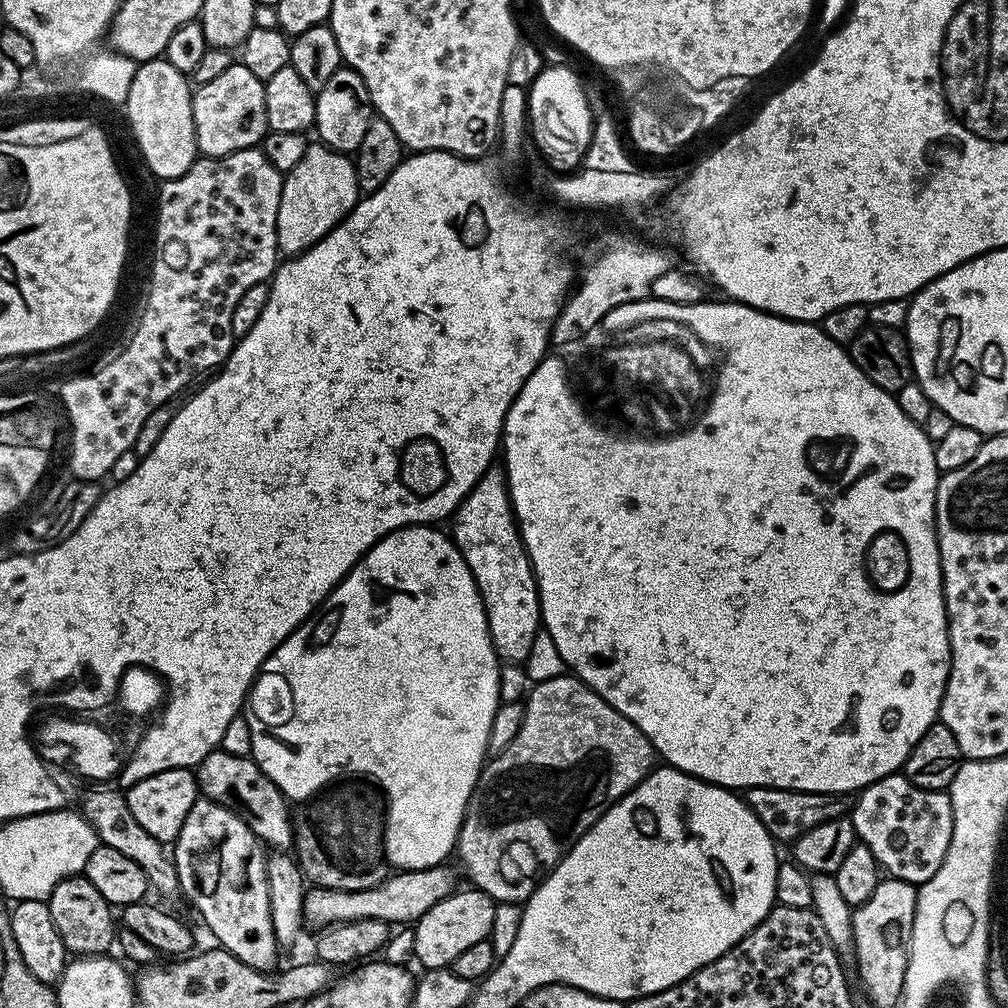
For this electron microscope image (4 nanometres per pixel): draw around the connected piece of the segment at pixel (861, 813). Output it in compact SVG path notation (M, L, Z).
M903 774L887 776L863 789L851 805L850 819L857 841L868 847L881 869L893 880L905 880L917 886L926 883L938 874L938 866L942 866L946 850L950 850L952 800L947 791L922 790L922 786L914 786Z

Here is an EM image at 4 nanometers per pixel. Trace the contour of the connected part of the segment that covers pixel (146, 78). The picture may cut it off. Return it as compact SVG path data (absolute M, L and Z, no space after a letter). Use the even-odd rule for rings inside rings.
M163 58L143 61L136 69L134 82L130 82L130 94L126 101L128 124L132 127L132 136L149 170L160 176L161 181L186 174L186 170L190 170L198 158L192 109L193 91L189 77L174 70L174 66L170 66L170 62Z

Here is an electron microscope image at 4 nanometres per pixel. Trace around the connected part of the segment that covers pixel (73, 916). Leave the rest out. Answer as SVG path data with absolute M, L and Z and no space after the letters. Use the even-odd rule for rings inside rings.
M87 878L64 880L58 886L54 886L54 890L49 894L46 903L50 910L50 918L54 918L54 926L69 953L75 954L77 957L103 956L109 951L108 947L111 944L113 947L118 931L117 921L116 924L112 921L113 905L108 904L106 898L102 898L102 894L98 894L98 890L94 890L94 886Z

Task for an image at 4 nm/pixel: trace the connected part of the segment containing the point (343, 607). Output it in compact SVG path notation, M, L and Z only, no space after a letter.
M427 524L400 528L389 536L382 537L376 545L369 548L368 553L348 571L348 575L324 597L324 603L285 640L280 641L264 659L263 669L256 677L246 700L246 715L252 735L251 759L256 761L266 778L270 778L270 782L274 782L274 786L278 786L278 790L289 801L311 801L341 778L373 776L377 780L375 783L386 797L384 854L387 863L392 863L393 869L409 872L443 864L449 859L447 856L451 852L453 855L468 799L488 756L490 722L494 722L496 709L501 705L498 694L501 661L488 633L488 619L484 613L480 591L455 543L436 528L439 527Z

